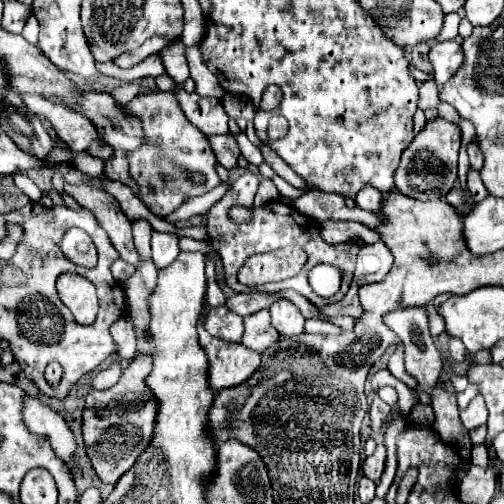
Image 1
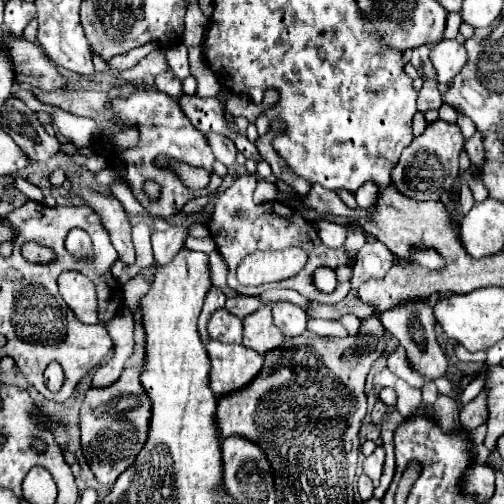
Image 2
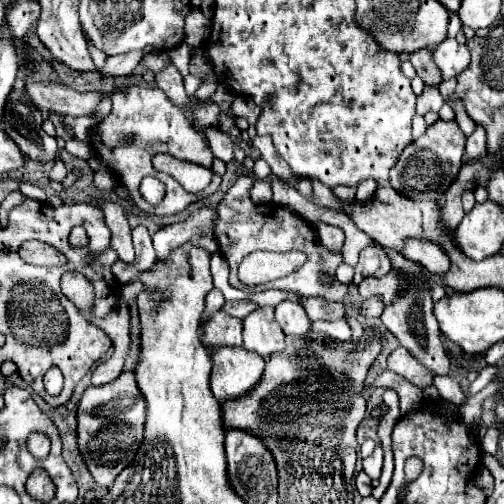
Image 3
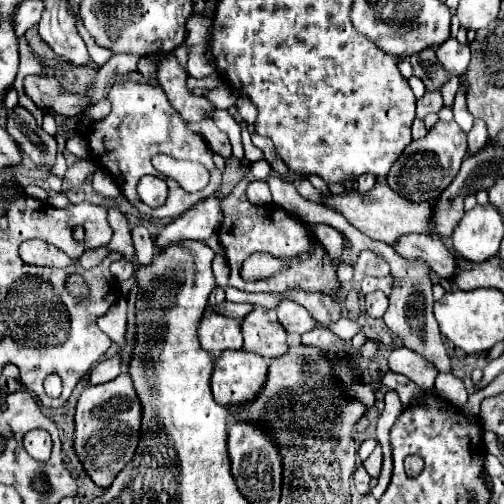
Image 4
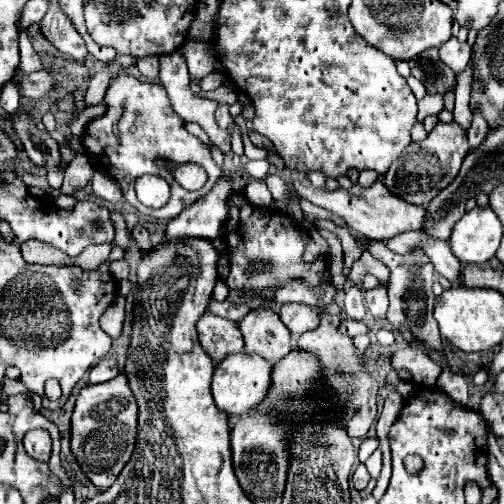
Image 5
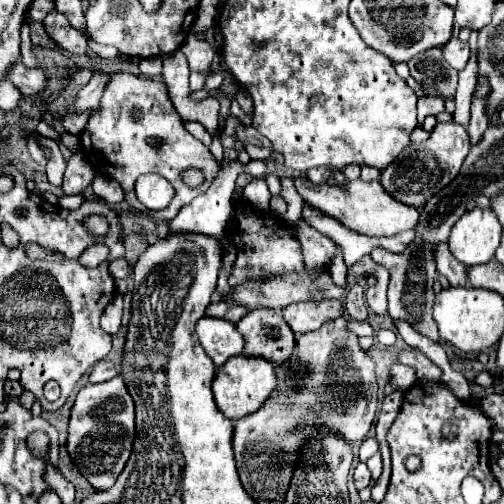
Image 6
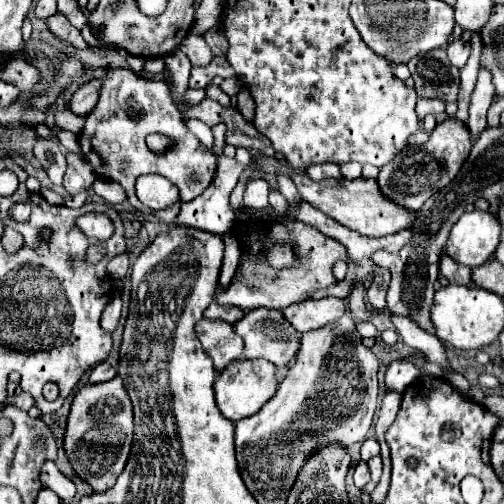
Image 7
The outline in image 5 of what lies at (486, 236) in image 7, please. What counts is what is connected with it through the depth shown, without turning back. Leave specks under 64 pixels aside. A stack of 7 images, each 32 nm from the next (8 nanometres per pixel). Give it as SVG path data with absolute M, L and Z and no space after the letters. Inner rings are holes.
M490 206L466 212L454 226L450 250L462 264L484 264L494 258L502 240L502 224Z

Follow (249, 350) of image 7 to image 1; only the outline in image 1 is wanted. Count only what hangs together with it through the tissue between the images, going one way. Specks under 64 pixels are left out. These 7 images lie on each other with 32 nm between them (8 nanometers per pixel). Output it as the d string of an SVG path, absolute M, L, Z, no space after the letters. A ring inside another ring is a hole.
M258 310L244 318L244 338L242 344L250 350L264 352L266 348L272 348L272 344L280 342L280 334L270 324L270 310Z

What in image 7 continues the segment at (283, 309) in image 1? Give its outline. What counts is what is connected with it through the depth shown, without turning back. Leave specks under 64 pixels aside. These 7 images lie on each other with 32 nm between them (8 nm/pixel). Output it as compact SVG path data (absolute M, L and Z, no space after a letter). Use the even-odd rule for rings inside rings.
M330 296L322 300L304 300L298 304L290 304L282 312L298 332L308 332L328 322L336 322L346 312L346 306L344 300Z

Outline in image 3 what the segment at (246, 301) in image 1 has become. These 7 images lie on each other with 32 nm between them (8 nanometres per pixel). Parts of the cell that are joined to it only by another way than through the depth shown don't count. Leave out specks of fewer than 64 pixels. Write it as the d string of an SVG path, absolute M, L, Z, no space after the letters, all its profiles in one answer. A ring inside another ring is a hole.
M224 302L224 306L220 308L222 312L226 312L228 316L234 316L234 318L246 318L252 310L256 310L258 306L254 302Z

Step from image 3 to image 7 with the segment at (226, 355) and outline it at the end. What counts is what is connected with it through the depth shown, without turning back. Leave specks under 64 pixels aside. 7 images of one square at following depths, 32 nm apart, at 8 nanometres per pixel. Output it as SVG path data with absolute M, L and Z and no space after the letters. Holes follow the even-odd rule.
M240 360L236 364L230 364L216 380L216 384L214 384L216 404L228 420L238 422L242 418L256 414L276 394L278 384L280 382L276 376L276 366L272 362L268 362L268 360Z

